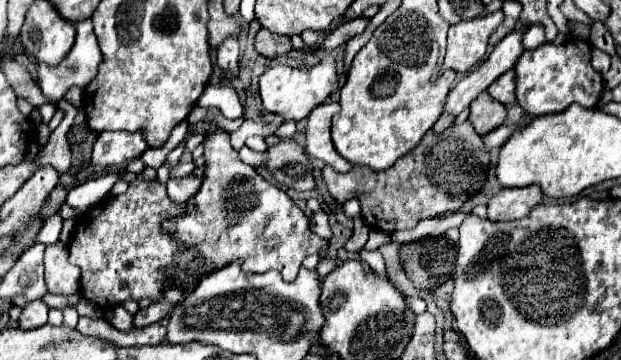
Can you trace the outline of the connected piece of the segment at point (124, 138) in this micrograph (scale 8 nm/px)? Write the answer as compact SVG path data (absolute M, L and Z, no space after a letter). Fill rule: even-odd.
M102 132L94 144L90 168L86 172L76 174L76 178L82 184L94 172L100 172L108 166L116 166L116 164L138 158L146 148L148 148L148 144L146 144L146 138L142 138L142 132L138 132L138 134L112 132L110 136L104 136L104 132Z

